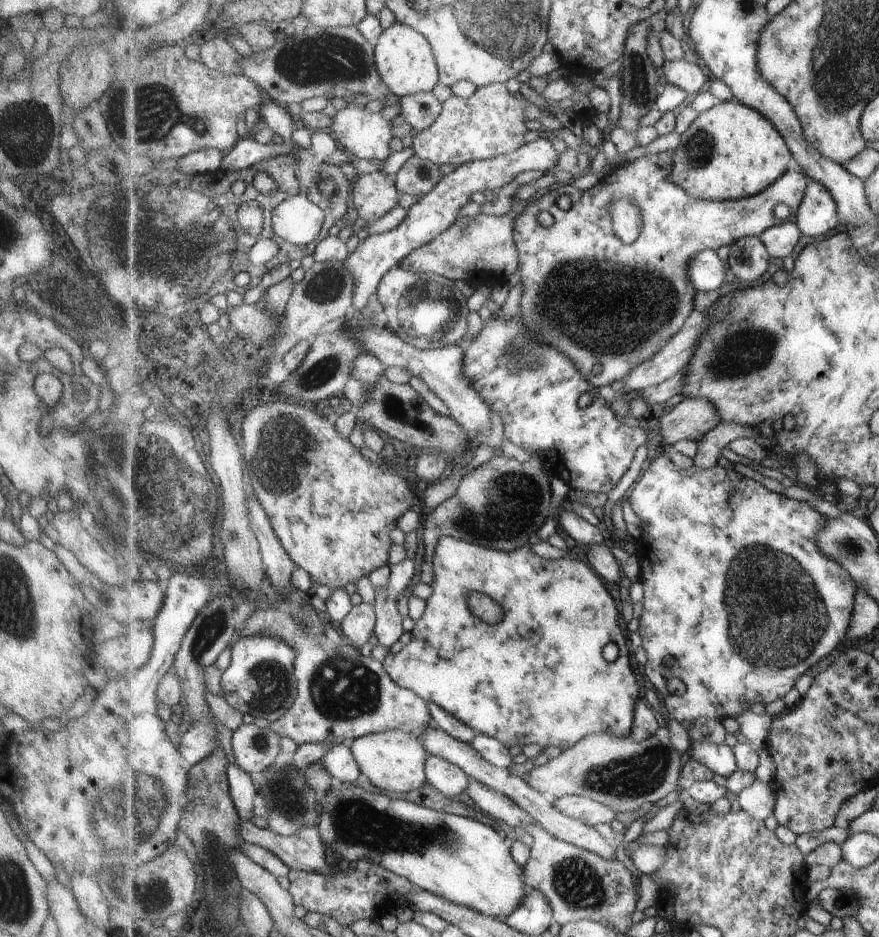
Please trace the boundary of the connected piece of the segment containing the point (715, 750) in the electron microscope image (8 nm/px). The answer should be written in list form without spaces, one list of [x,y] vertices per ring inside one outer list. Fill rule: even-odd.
[[[690,740],[692,756],[702,761],[715,775],[729,779],[739,769],[734,748],[727,744],[699,743]]]

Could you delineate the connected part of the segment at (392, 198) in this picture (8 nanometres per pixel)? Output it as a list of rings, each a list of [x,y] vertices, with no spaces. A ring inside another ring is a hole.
[[[386,172],[359,174],[353,185],[353,214],[373,223],[399,205],[400,195],[396,180],[393,182]]]

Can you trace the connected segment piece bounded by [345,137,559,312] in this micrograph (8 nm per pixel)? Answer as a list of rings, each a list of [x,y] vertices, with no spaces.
[[[540,138],[525,144],[521,149],[496,158],[472,161],[457,167],[435,186],[435,189],[421,198],[409,210],[404,221],[393,230],[380,235],[371,235],[362,240],[345,262],[347,269],[355,276],[354,308],[362,312],[369,298],[376,293],[385,274],[398,266],[412,251],[418,250],[438,238],[459,218],[461,207],[467,205],[473,192],[491,189],[494,192],[504,188],[513,178],[530,170],[551,170],[557,164],[559,154],[549,139]]]

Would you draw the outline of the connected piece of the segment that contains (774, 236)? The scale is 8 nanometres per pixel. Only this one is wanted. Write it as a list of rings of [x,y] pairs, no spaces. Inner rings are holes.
[[[787,217],[782,220],[782,224],[765,230],[759,238],[762,240],[762,244],[768,249],[771,257],[782,259],[785,256],[790,256],[791,252],[795,250],[795,246],[799,244],[801,236],[803,234],[795,218],[789,219]]]

